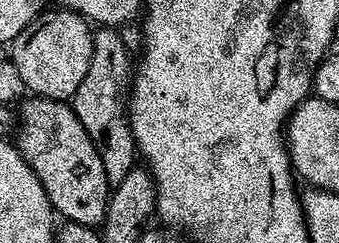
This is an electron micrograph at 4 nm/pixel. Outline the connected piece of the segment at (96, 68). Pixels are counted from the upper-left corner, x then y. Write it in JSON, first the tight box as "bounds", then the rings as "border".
{"bounds":[72,27,136,187],"border":[[[114,27],[93,30],[92,63],[88,63],[88,75],[84,75],[72,98],[76,119],[84,123],[84,131],[88,131],[88,139],[92,139],[96,155],[100,155],[100,163],[104,163],[104,175],[114,187],[136,167],[136,146],[124,96],[132,81],[132,57],[130,61],[130,53],[118,33],[121,32]]]}

